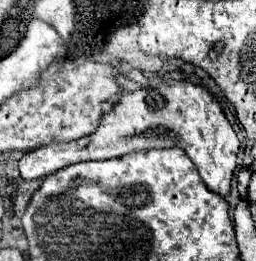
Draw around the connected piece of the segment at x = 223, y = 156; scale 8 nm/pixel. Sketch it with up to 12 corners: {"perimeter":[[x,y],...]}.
{"perimeter":[[204,87],[124,93],[92,135],[20,159],[26,181],[72,163],[184,149],[230,193],[238,137]]}

